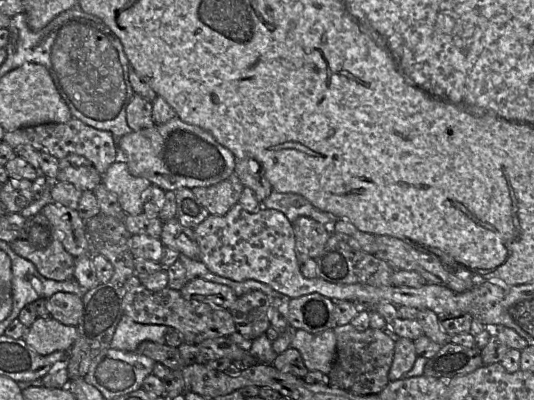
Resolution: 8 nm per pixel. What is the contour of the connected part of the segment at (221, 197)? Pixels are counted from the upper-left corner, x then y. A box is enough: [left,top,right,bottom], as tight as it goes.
[191,172,244,215]

